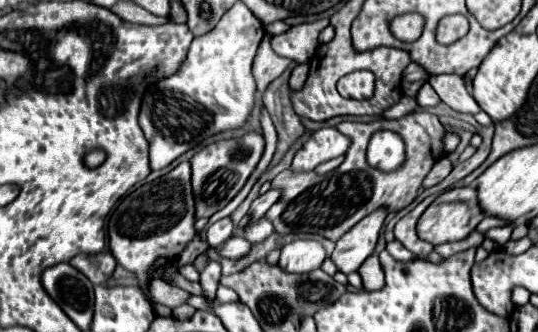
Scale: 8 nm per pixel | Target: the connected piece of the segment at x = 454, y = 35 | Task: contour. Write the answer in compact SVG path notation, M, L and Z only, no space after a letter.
M445 16L439 24L449 24L449 44L453 44L455 40L459 40L459 38L463 38L465 34L467 34L467 30L469 30L469 22L467 22L467 18L465 16Z

